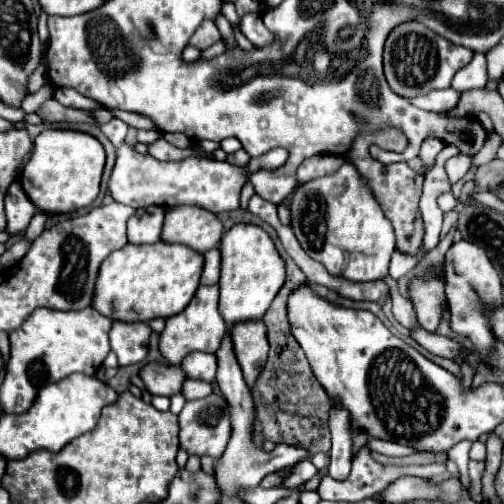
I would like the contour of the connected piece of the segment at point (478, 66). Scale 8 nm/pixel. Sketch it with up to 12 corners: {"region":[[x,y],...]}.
{"region":[[474,54],[452,80],[452,88],[468,92],[488,82],[486,54]]}

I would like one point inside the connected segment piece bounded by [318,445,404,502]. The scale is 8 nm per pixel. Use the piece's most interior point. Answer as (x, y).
(367, 478)

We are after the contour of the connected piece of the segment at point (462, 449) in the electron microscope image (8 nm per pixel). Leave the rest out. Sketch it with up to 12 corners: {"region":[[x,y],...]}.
{"region":[[464,440],[453,446],[448,459],[454,461],[460,474],[467,472],[468,453],[473,442]]}

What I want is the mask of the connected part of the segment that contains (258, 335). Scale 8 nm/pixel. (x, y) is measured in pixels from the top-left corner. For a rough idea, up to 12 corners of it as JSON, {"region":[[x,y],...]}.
{"region":[[264,322],[230,328],[238,364],[252,388],[268,356]]}

